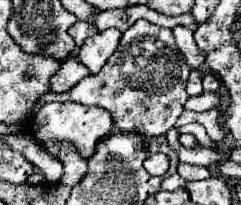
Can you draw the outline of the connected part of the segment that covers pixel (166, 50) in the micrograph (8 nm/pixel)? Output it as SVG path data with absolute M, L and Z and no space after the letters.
M139 19L123 33L117 51L111 55L111 59L107 59L105 67L97 75L81 79L69 93L43 95L35 104L33 112L36 114L47 101L77 101L83 105L107 109L121 131L159 137L165 135L183 113L189 71L191 69L185 63L185 57L175 45L173 31Z

